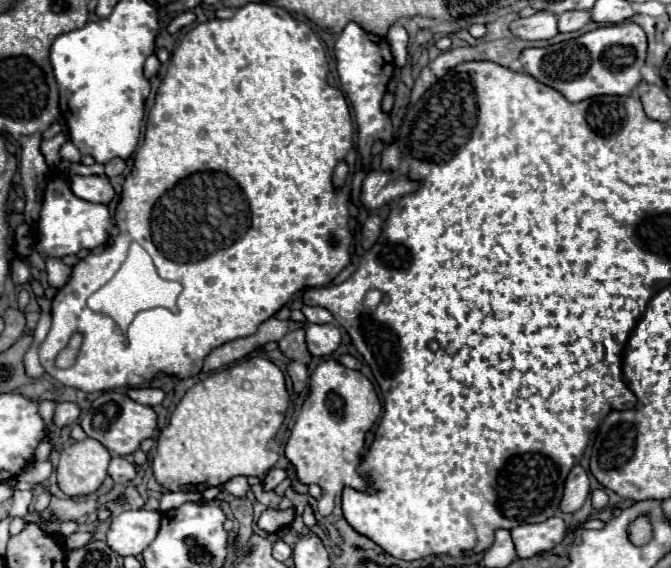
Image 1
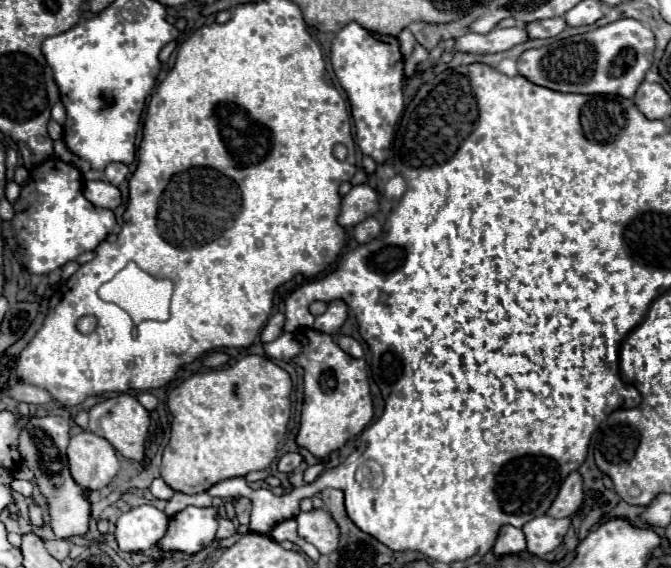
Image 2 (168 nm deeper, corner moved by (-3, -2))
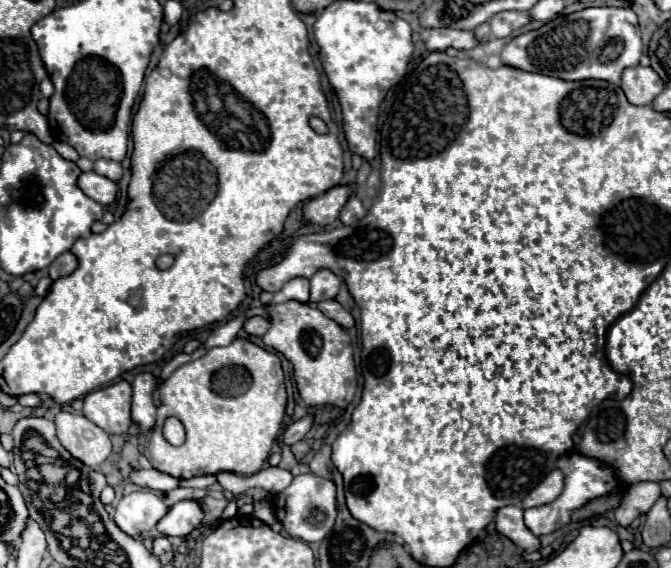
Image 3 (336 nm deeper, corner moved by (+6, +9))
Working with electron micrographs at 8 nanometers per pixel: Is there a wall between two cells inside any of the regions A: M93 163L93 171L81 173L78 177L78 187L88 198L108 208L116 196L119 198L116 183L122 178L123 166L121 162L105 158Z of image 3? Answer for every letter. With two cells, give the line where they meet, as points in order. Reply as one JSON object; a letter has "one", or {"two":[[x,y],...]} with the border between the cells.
{"A":{"two":[[92,171],[104,176],[116,182]]}}

